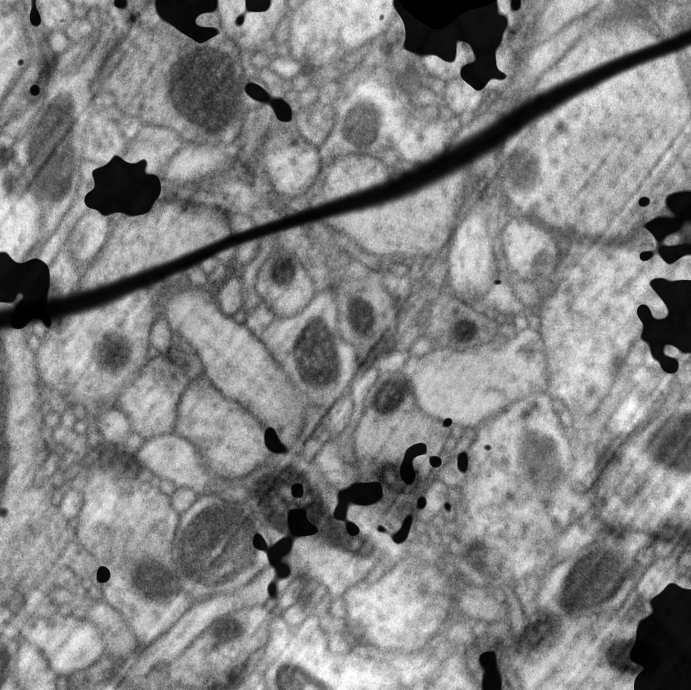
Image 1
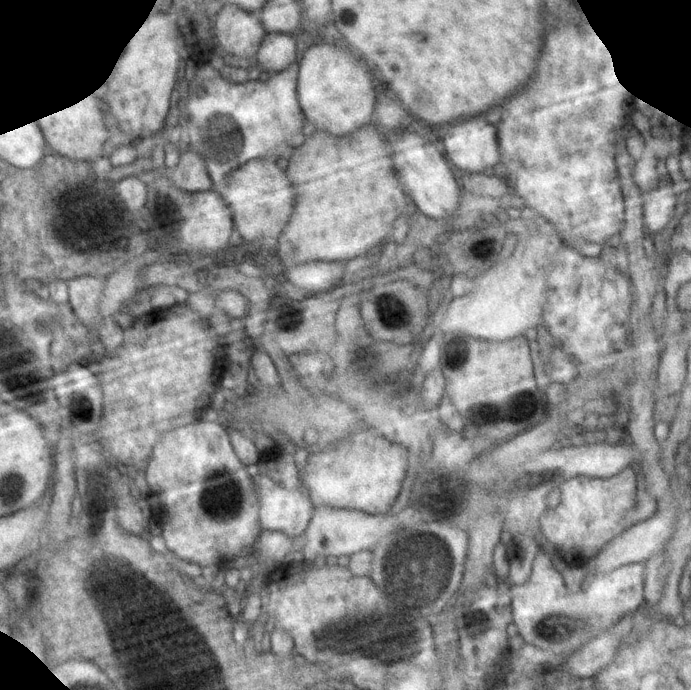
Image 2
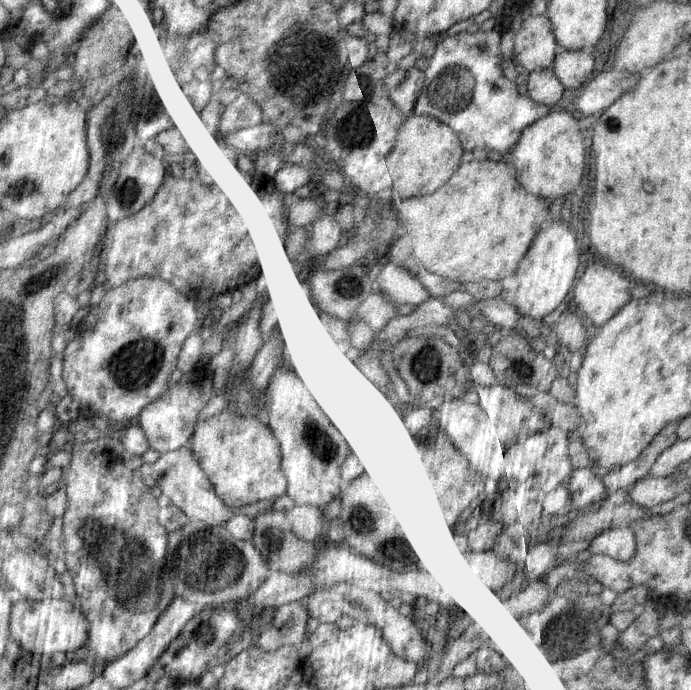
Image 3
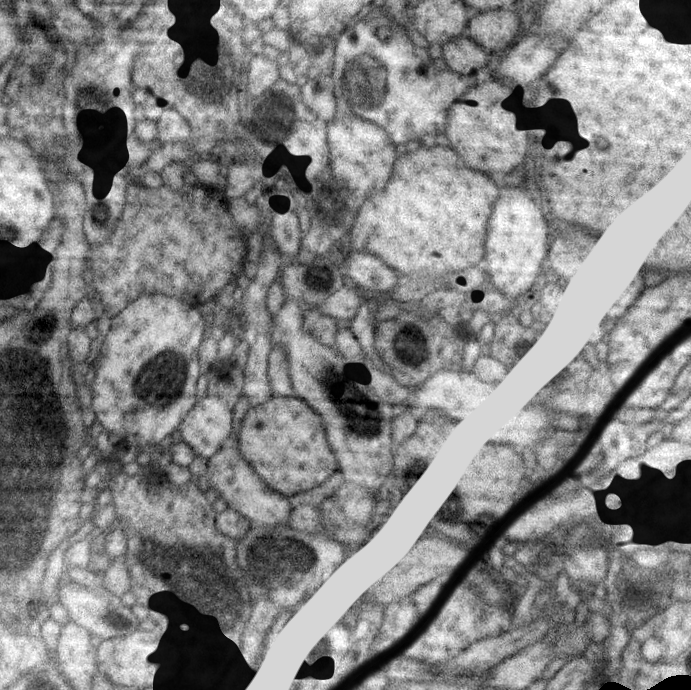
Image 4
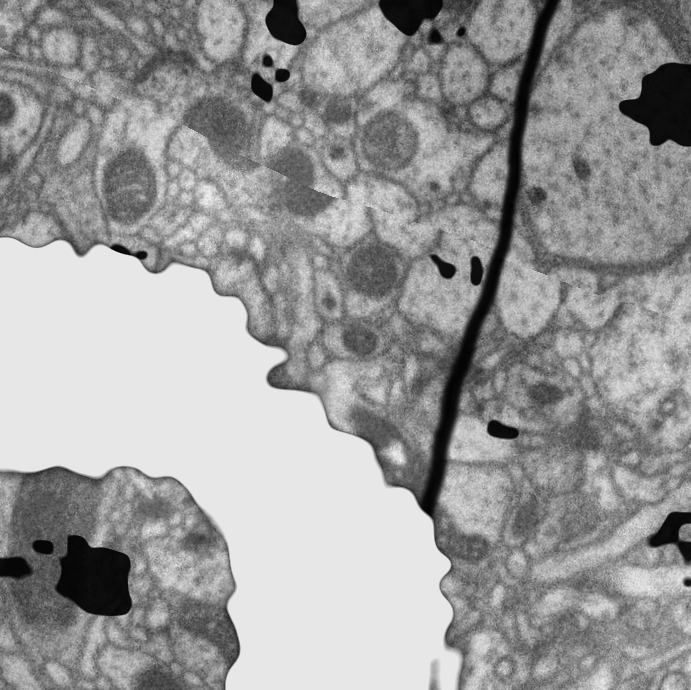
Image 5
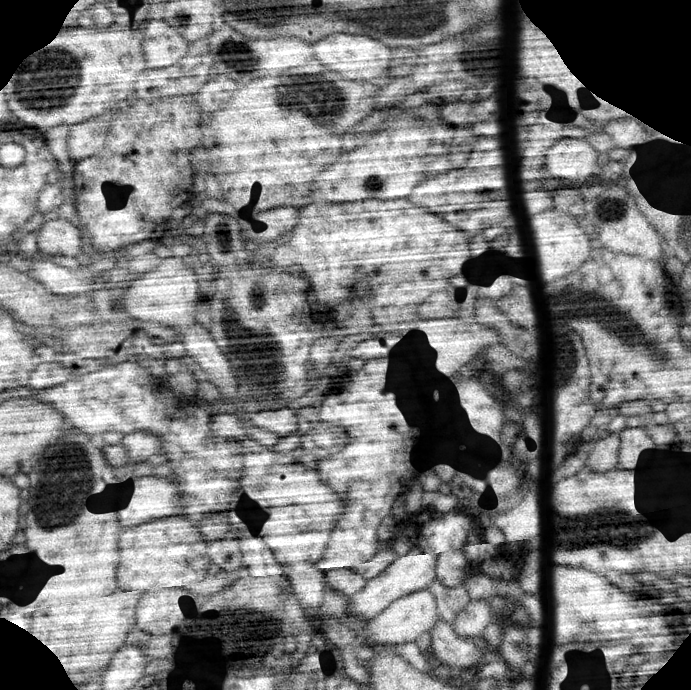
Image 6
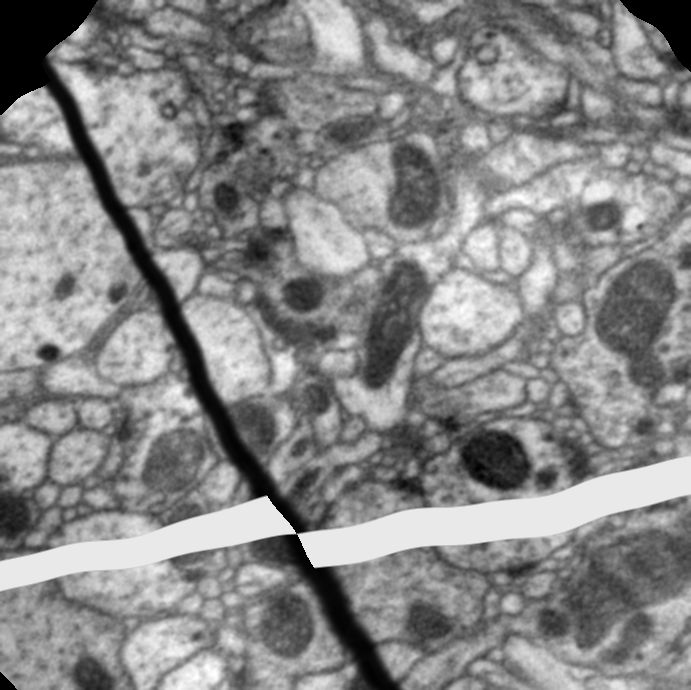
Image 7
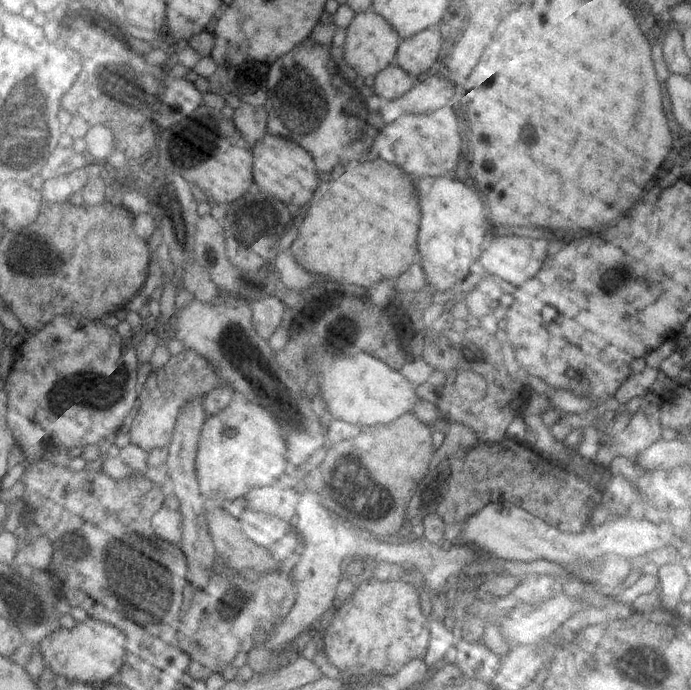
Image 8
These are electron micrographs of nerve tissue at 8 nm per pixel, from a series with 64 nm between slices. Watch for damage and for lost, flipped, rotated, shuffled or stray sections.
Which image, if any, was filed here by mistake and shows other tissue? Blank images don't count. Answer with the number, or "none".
6

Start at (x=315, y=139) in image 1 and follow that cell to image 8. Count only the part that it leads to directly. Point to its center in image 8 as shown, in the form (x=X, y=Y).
(x=253, y=120)

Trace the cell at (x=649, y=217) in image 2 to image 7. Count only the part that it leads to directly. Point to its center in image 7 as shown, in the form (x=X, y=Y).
(x=170, y=20)

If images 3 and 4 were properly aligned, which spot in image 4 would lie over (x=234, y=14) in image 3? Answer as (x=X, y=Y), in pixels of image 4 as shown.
(x=139, y=31)

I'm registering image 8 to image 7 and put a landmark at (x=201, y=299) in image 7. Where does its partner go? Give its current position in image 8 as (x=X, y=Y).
(x=409, y=264)

